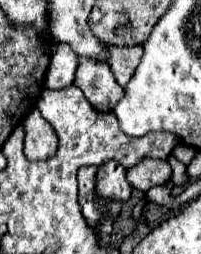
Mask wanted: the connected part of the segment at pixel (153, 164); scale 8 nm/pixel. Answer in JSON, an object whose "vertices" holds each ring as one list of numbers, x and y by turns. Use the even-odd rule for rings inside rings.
{"vertices":[[142,158,138,164,134,164,132,168,126,170,126,178,134,188,148,192,154,186,166,184,170,180,170,172,172,170,170,170,168,160]]}

